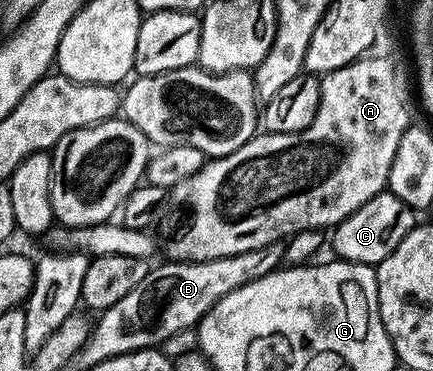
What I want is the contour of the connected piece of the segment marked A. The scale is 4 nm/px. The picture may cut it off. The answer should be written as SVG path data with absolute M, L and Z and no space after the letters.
M391 58L384 60L356 59L353 63L344 68L334 69L333 72L325 74L320 82L320 103L317 105L317 112L314 113L313 123L308 128L300 132L278 132L276 134L257 133L253 135L246 145L234 149L234 153L209 158L194 173L194 177L186 177L186 181L178 181L167 192L166 208L168 212L164 215L164 243L162 239L162 251L165 251L167 258L172 261L206 262L216 258L230 258L235 254L248 253L259 247L268 245L272 241L278 241L285 237L291 237L298 231L310 231L313 229L332 229L354 209L366 205L370 197L374 197L379 191L385 190L390 177L390 167L394 165L394 153L398 153L398 141L408 132L410 120L408 120L408 107L404 104L404 91L400 88L400 79L396 76L396 71L392 68Z

